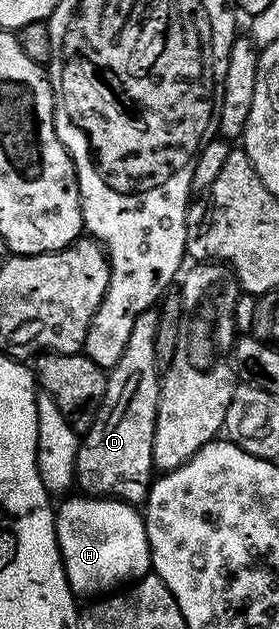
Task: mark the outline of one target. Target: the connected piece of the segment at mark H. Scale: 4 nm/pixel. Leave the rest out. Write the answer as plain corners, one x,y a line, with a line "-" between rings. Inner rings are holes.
77,497
59,505
54,520
70,591
76,596
106,596
151,573
146,520
139,507
116,498

